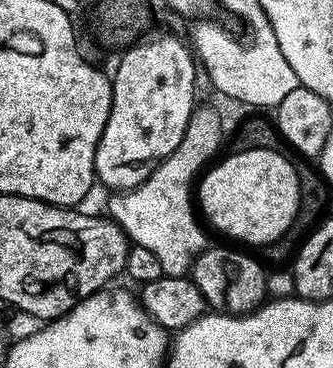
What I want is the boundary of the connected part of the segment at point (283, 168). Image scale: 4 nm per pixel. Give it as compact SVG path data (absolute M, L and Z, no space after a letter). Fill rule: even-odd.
M241 149L229 152L229 154L225 161L217 160L199 178L199 212L203 216L204 213L208 216L207 224L209 226L212 224L218 232L225 233L226 236L233 237L236 241L241 241L244 244L241 246L260 245L260 247L266 247L270 242L280 240L290 227L290 223L294 223L296 212L300 206L298 175L294 171L291 160L276 149Z

